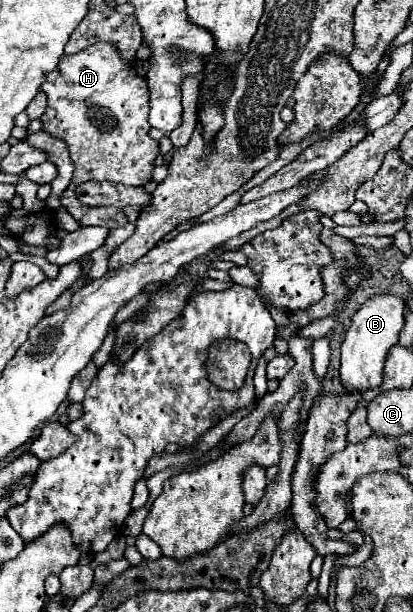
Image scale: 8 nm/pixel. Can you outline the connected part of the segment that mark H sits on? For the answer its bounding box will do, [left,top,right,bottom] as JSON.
[41,42,159,226]

